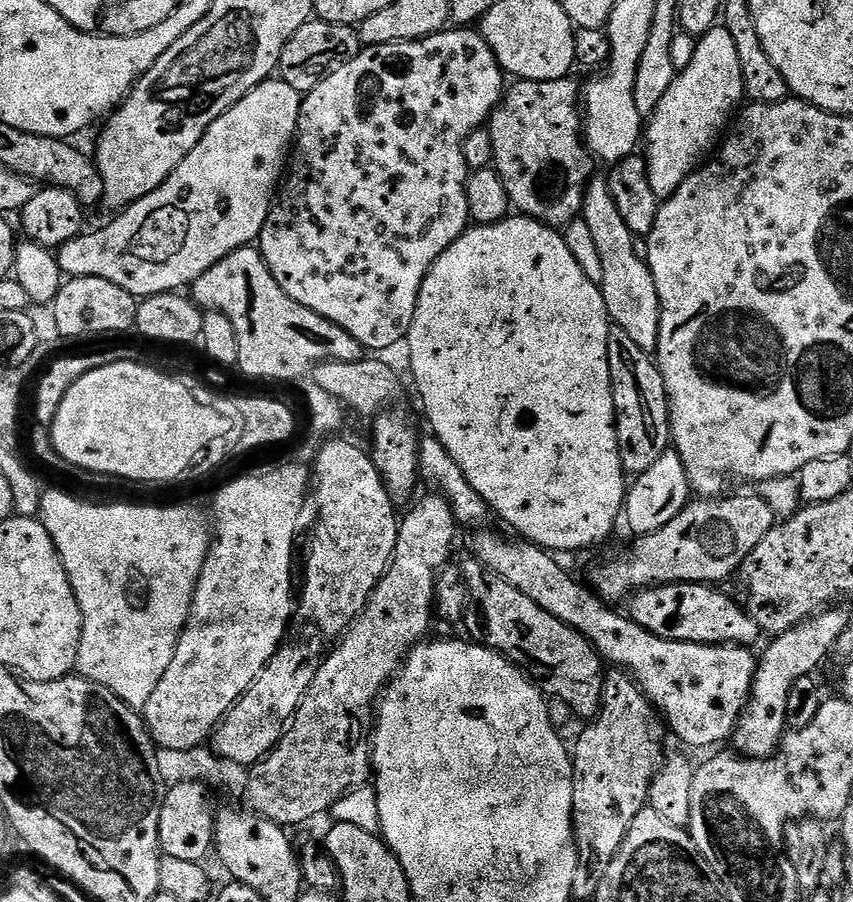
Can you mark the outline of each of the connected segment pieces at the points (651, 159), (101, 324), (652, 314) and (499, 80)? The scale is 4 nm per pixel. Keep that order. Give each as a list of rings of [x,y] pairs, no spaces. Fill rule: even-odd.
[[[723,26],[711,28],[705,36],[697,39],[694,59],[690,62],[690,66],[676,73],[670,90],[666,90],[662,102],[652,112],[646,124],[648,181],[656,196],[667,198],[674,195],[678,186],[682,186],[682,182],[686,182],[686,178],[701,167],[705,159],[704,152],[711,153],[721,143],[726,129],[733,123],[738,109],[745,100],[742,61],[738,58],[738,46],[734,46],[734,38],[730,38],[730,34]]]
[[[73,276],[61,284],[50,311],[57,330],[76,340],[79,336],[104,336],[107,332],[131,329],[136,323],[137,307],[137,297],[122,290],[122,286],[114,286],[114,282],[106,282],[106,278]]]
[[[596,178],[588,185],[584,194],[584,210],[582,219],[586,226],[590,226],[590,235],[594,237],[594,246],[602,258],[602,278],[598,281],[600,293],[604,296],[608,319],[615,327],[626,330],[631,340],[646,353],[655,353],[658,346],[658,330],[660,329],[660,299],[658,290],[654,286],[652,272],[648,269],[648,261],[643,255],[636,253],[637,237],[632,235],[630,226],[622,222],[622,214],[618,214],[618,206],[614,206],[614,198],[608,189],[607,179]]]
[[[449,26],[445,28],[443,32],[436,32],[433,36],[425,38],[425,40],[403,40],[402,42],[383,44],[382,46],[369,44],[361,47],[360,52],[353,60],[346,62],[339,67],[338,70],[331,72],[322,82],[318,82],[318,86],[314,86],[309,92],[303,93],[300,101],[300,117],[298,118],[298,126],[296,127],[294,151],[290,156],[290,167],[283,177],[282,187],[275,197],[272,209],[268,212],[268,217],[262,226],[260,239],[258,241],[258,251],[260,256],[264,259],[264,264],[270,270],[270,274],[274,274],[274,282],[278,282],[278,286],[282,286],[282,290],[286,290],[286,294],[290,294],[290,298],[294,298],[294,302],[302,302],[302,306],[306,306],[310,310],[322,314],[322,318],[326,318],[338,326],[342,326],[342,330],[346,330],[350,334],[350,338],[357,340],[369,353],[384,354],[387,348],[394,347],[399,340],[401,343],[401,341],[407,337],[408,331],[410,330],[410,322],[414,318],[414,310],[418,306],[418,294],[422,290],[422,282],[426,278],[426,274],[434,266],[434,262],[438,257],[440,257],[462,233],[468,231],[470,227],[468,203],[466,202],[466,184],[468,183],[470,169],[466,166],[466,158],[460,153],[460,146],[469,134],[474,130],[485,127],[488,121],[491,120],[492,111],[494,111],[495,108],[499,108],[500,102],[504,98],[506,91],[506,83],[504,84],[504,80],[506,81],[506,73],[504,69],[500,67],[494,50],[490,50],[490,46],[485,42],[484,37],[480,35],[475,27]]]

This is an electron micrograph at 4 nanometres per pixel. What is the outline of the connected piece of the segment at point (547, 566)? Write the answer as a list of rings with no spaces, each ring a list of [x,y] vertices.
[[[496,532],[478,533],[475,559],[483,562],[490,570],[494,570],[494,574],[502,574],[502,578],[506,578],[510,586],[522,590],[526,598],[534,598],[534,602],[538,602],[538,606],[542,606],[546,614],[554,614],[554,618],[578,630],[578,634],[582,634],[589,640],[609,665],[627,672],[640,685],[644,695],[652,701],[652,707],[666,721],[670,732],[670,727],[672,727],[673,734],[682,743],[689,744],[692,748],[712,748],[723,740],[733,739],[740,715],[744,713],[748,699],[752,697],[752,680],[756,677],[758,665],[757,657],[751,656],[748,653],[751,651],[747,647],[730,644],[687,644],[658,638],[642,626],[635,624],[631,616],[601,600],[587,583],[579,584],[556,561],[559,559],[553,553],[539,548],[536,544],[512,540],[507,540]]]

